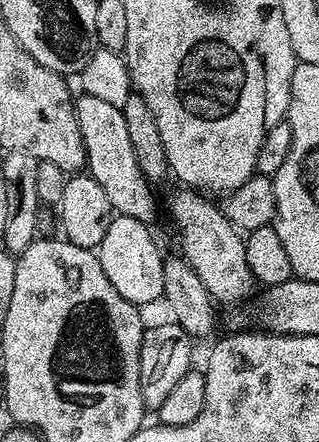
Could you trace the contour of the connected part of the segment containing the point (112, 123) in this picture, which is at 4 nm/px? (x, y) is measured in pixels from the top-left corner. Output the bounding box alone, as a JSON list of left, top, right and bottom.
[75,93,157,224]

